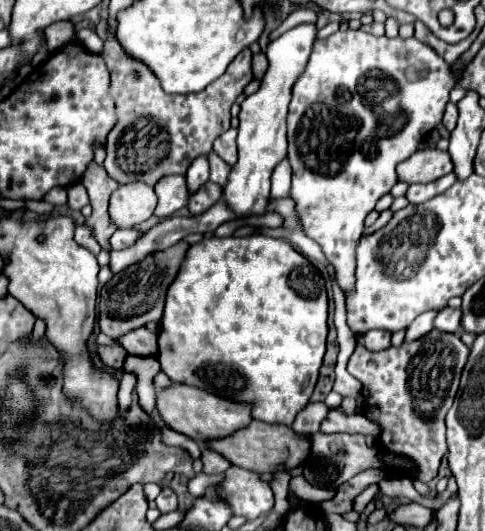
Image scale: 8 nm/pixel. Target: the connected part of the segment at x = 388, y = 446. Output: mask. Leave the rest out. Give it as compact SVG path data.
M431 330L413 342L403 342L401 346L391 346L381 352L371 352L363 344L355 346L355 352L349 358L349 374L353 374L363 384L363 414L379 426L379 448L393 456L403 456L413 462L417 472L411 472L411 480L431 482L437 476L441 458L447 454L445 442L445 414L453 404L453 398L459 388L459 374L467 362L469 348L461 342L459 334Z

